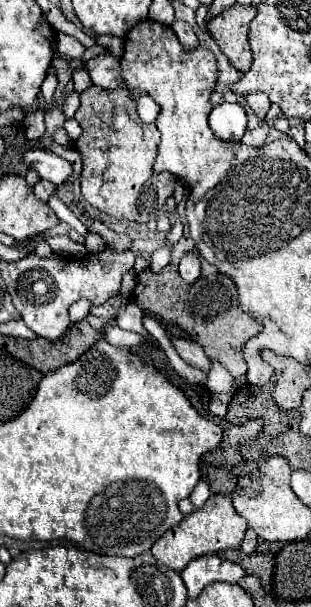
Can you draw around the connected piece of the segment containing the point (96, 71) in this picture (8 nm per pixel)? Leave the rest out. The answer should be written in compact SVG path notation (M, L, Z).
M98 55L94 59L88 59L86 67L88 67L88 73L90 73L94 85L98 85L102 89L126 87L124 77L120 75L120 57Z

